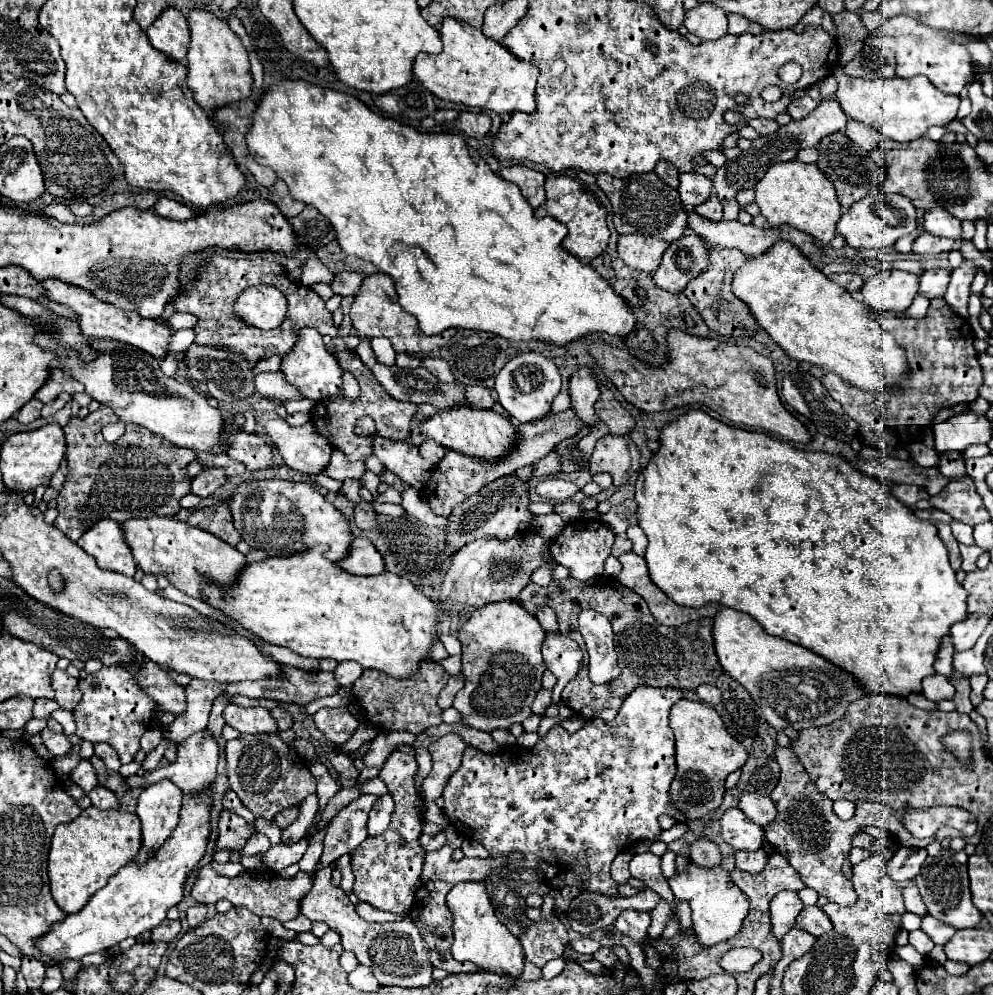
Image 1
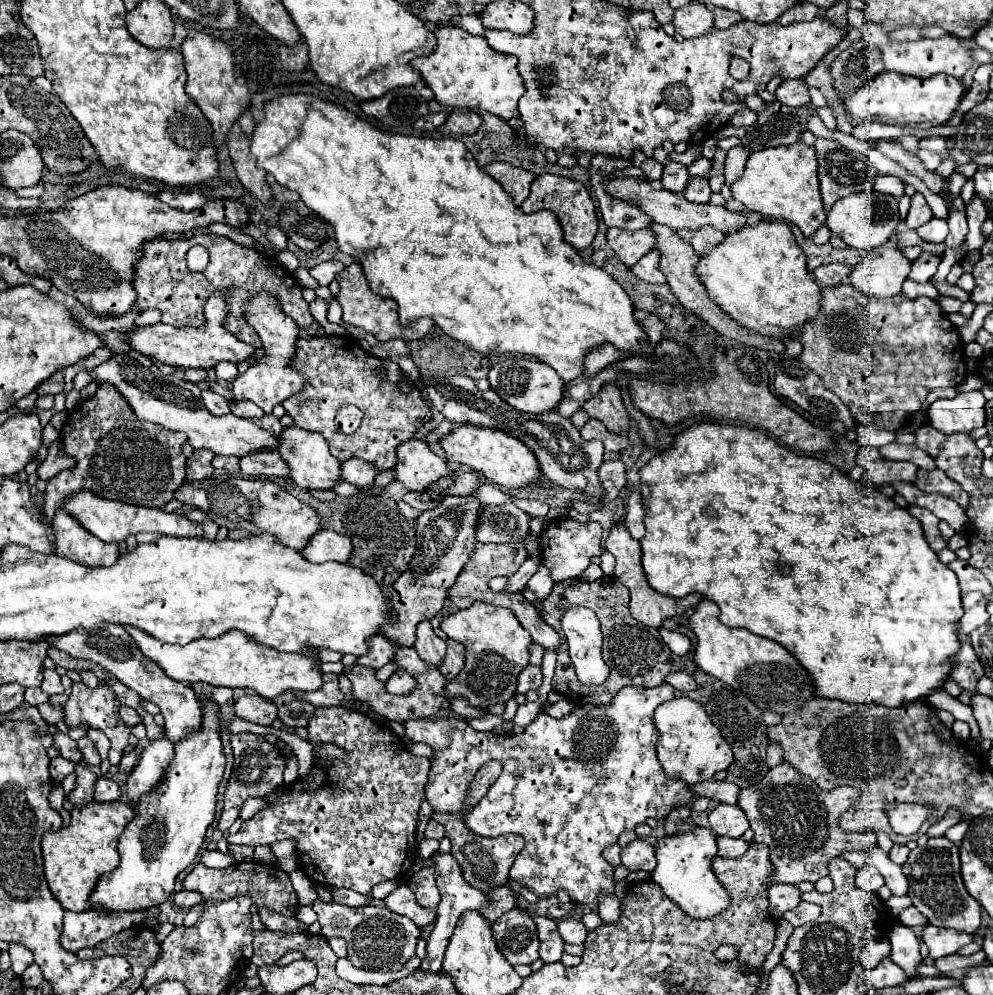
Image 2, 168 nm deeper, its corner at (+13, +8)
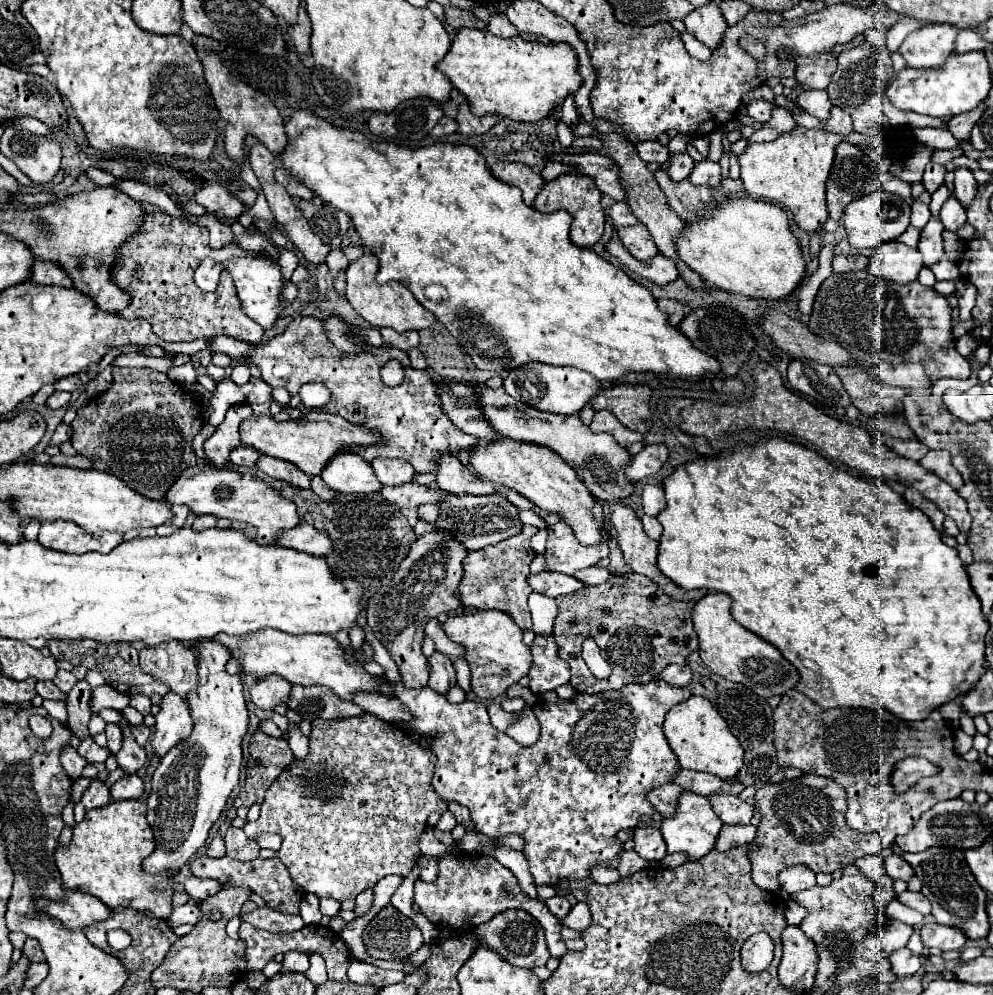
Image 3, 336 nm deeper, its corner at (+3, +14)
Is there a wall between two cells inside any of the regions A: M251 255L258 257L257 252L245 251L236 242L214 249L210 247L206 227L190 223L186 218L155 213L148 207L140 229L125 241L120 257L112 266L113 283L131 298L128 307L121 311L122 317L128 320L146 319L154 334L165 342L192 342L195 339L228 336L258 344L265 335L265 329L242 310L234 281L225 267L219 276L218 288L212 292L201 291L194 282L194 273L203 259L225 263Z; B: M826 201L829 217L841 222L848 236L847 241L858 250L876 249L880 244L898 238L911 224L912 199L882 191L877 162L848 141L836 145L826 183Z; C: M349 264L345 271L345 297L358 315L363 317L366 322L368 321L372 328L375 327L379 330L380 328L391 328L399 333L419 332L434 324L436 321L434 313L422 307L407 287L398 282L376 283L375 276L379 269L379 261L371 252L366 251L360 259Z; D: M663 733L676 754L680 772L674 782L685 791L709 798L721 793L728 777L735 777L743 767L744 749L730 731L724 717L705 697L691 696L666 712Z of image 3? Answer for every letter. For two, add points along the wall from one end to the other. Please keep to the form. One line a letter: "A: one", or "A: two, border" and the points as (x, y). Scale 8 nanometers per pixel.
A: one
B: two, border (881, 190), (875, 190), (852, 200), (843, 209), (840, 220)
C: one
D: two, border (680, 768), (710, 772), (724, 780)

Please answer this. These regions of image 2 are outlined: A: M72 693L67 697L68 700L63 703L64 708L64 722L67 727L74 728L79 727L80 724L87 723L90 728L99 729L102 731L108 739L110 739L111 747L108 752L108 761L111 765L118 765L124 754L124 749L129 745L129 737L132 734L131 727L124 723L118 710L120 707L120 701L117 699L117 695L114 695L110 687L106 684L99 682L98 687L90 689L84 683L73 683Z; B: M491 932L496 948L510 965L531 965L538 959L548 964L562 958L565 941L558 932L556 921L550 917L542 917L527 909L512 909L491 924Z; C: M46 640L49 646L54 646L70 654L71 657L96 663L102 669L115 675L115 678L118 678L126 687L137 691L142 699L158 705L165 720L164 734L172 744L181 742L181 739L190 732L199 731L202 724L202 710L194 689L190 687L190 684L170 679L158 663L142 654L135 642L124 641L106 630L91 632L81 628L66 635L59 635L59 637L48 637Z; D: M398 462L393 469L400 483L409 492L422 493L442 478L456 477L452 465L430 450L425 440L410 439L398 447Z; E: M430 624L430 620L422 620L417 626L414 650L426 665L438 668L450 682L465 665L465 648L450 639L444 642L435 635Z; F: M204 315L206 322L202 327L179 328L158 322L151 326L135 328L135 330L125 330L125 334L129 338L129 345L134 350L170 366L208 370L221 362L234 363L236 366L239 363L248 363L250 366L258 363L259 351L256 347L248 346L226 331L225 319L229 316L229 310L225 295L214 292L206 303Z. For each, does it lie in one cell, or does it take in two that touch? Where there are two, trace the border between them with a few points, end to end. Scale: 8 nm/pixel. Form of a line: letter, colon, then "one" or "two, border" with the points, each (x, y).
A: one
B: two, border (524, 909), (535, 925), (539, 958)
C: one
D: one
E: two, border (446, 642), (441, 662), (436, 667)
F: one

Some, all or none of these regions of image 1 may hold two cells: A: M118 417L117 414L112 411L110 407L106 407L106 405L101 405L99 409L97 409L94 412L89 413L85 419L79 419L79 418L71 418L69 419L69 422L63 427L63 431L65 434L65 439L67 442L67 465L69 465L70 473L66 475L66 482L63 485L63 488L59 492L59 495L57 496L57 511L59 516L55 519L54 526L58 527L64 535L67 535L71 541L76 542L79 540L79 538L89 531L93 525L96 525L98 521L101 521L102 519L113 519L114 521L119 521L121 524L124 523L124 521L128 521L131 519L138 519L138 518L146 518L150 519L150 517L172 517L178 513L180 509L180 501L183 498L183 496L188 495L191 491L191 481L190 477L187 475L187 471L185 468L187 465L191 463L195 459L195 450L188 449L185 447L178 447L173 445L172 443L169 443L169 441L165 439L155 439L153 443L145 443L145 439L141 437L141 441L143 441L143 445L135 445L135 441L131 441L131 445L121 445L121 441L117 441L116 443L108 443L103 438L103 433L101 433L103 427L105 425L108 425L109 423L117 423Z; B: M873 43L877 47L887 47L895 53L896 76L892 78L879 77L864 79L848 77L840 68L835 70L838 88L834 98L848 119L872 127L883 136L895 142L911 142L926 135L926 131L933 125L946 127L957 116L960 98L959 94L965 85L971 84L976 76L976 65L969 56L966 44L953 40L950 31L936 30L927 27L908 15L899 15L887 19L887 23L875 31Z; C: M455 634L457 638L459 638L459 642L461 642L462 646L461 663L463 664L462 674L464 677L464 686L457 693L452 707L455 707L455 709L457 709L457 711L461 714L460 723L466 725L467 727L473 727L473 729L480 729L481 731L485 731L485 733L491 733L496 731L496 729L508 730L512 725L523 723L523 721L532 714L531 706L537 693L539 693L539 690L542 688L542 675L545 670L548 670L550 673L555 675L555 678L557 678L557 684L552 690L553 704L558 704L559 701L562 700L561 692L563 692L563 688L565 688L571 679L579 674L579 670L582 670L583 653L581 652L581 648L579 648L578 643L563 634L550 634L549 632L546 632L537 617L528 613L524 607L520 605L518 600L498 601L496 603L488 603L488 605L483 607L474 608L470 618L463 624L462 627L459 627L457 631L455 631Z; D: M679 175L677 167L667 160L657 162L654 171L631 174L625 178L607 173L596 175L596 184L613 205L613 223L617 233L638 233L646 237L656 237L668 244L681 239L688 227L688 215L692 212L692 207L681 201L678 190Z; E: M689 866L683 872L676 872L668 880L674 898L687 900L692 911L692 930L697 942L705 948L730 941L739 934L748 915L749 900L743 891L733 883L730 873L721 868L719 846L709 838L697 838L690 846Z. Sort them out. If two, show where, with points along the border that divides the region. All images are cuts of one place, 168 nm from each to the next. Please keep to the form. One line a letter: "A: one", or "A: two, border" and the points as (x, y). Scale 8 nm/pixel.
A: one
B: two, border (896, 76), (909, 78), (921, 74), (940, 90), (958, 96)
C: two, border (547, 632), (541, 648), (542, 663), (546, 669)
D: two, border (654, 171), (668, 185), (677, 188)
E: two, border (690, 862), (704, 868), (720, 866)

